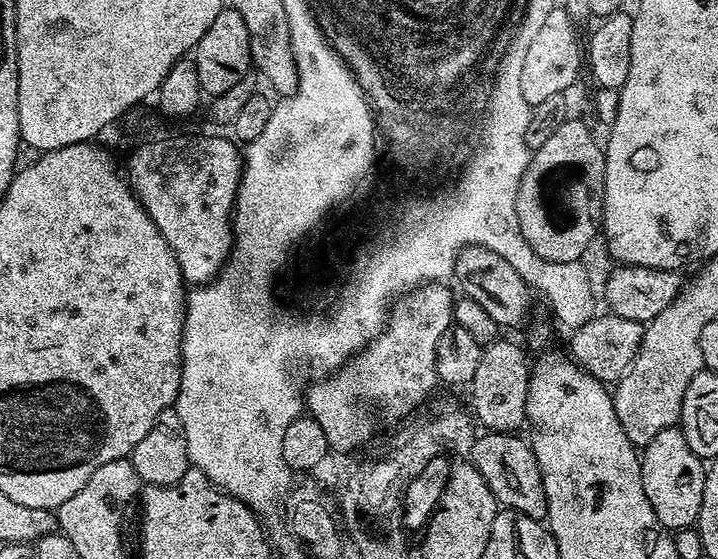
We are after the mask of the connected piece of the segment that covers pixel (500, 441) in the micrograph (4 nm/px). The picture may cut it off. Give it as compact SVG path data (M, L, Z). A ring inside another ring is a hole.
M490 431L477 435L472 443L470 463L478 470L478 474L482 474L482 478L486 478L486 486L490 486L501 509L513 508L524 516L543 521L547 517L548 507L540 467L532 453L531 443L518 437L516 434Z

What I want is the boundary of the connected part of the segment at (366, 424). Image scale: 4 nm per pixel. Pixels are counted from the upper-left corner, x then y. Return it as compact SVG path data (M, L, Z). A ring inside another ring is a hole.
M440 282L421 284L407 296L401 296L391 309L384 330L379 332L357 356L343 364L338 371L307 385L309 387L306 388L307 411L316 419L318 426L322 426L329 449L336 451L337 448L340 452L354 451L375 434L376 415L379 412L388 420L394 419L395 416L404 416L431 394L432 387L437 386L435 350L445 330L454 323L452 318L454 296L451 296L444 287L445 285Z

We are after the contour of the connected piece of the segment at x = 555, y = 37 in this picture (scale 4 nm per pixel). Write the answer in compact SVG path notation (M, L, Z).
M557 6L554 10L550 10L550 15L546 18L546 23L538 30L538 34L534 34L530 47L527 48L521 78L521 92L531 106L546 102L552 96L564 94L564 91L575 82L579 68L580 71L582 68L582 40L576 37L576 28L577 25L566 14L564 7Z

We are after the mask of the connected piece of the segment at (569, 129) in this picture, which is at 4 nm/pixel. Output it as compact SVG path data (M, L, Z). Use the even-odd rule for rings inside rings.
M565 118L560 121L560 125L554 130L554 134L550 134L550 138L546 138L546 142L542 142L540 148L535 149L531 153L531 160L528 168L522 174L521 184L518 186L518 198L516 199L516 213L518 214L518 223L522 230L522 237L529 243L530 249L540 259L548 260L550 263L574 262L575 260L583 261L585 259L584 251L592 244L592 239L597 239L598 229L602 224L604 215L604 148L598 141L592 137L592 132L580 120L571 120Z

